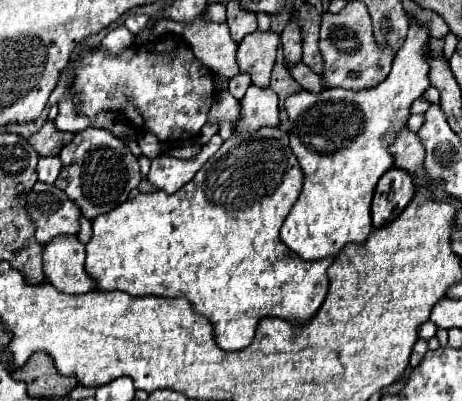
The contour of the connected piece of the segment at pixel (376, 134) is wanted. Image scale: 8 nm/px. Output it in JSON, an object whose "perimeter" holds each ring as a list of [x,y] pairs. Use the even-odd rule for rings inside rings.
{"perimeter":[[[412,20],[408,38],[392,62],[392,72],[376,88],[368,88],[360,92],[330,88],[320,94],[302,90],[286,98],[284,108],[290,118],[290,146],[304,170],[306,180],[296,204],[292,206],[290,214],[282,224],[282,242],[292,252],[296,252],[302,260],[322,260],[328,256],[338,256],[338,252],[346,244],[350,242],[364,244],[368,234],[372,232],[370,204],[372,204],[374,188],[380,176],[394,166],[394,156],[390,152],[390,146],[394,144],[400,130],[404,130],[404,124],[410,118],[408,110],[412,102],[420,98],[420,94],[430,86],[428,64],[422,56],[428,44],[428,38],[430,38],[428,30],[420,26],[416,20]]]}

